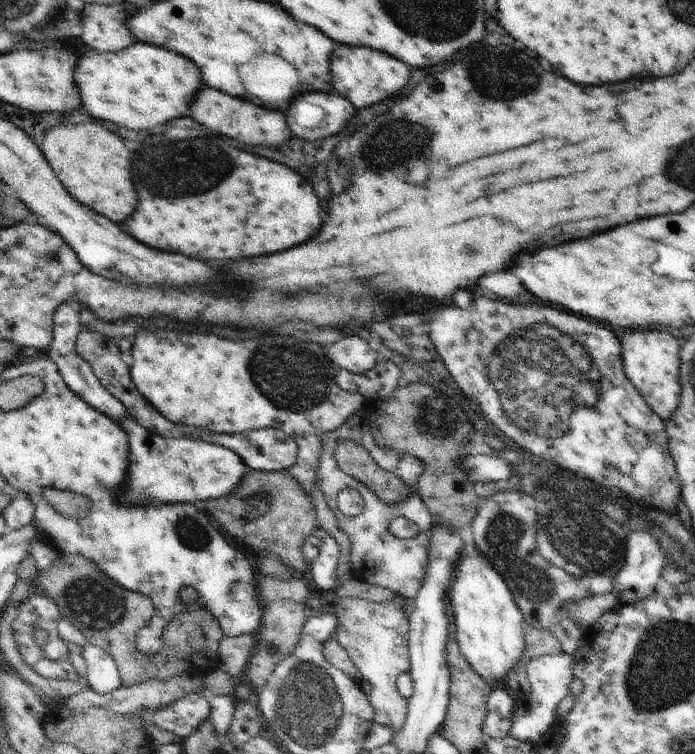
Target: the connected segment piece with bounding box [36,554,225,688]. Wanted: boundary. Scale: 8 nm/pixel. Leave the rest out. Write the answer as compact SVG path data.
M63 554L58 557L50 568L39 572L36 581L41 584L45 594L50 597L60 609L63 617L66 617L86 637L88 643L97 646L104 652L113 656L118 673L121 676L122 687L130 688L132 683L145 683L159 679L168 681L180 673L203 679L210 671L221 669L220 655L218 654L219 642L225 636L220 623L209 610L198 610L193 613L184 612L177 614L170 624L166 625L163 632L162 650L152 658L144 656L135 647L136 633L150 622L154 616L154 605L145 594L134 592L116 584L109 576L106 576L94 561L84 558L82 555Z

